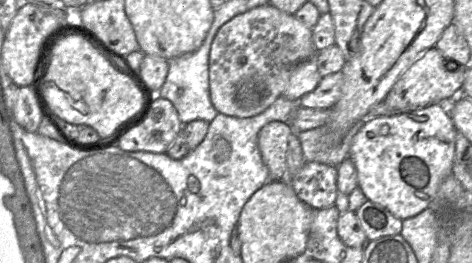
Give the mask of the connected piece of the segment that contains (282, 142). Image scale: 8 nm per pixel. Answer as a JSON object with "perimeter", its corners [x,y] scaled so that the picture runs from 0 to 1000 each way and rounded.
{"perimeter":[[[574,460],[547,506],[547,559],[566,635],[572,684],[610,684],[606,582],[617,510],[625,506],[614,468]]]}

